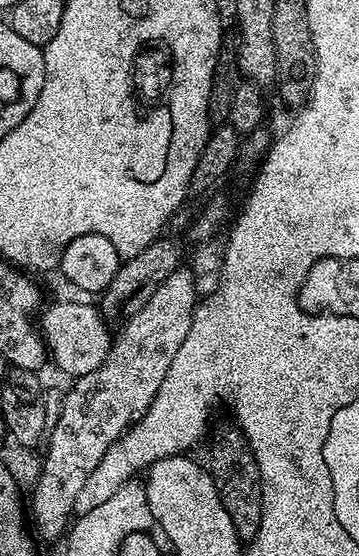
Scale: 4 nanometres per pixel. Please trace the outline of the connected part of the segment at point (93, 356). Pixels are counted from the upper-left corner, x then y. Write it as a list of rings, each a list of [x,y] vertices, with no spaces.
[[[55,301],[51,306],[42,310],[37,321],[37,328],[42,336],[43,344],[47,346],[50,360],[55,360],[55,365],[63,373],[68,373],[71,379],[89,375],[89,371],[97,371],[105,363],[111,350],[113,333],[107,330],[108,318],[104,317],[98,308],[86,305],[83,301]]]

